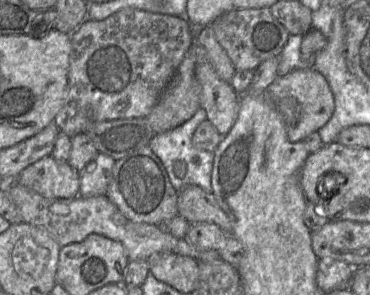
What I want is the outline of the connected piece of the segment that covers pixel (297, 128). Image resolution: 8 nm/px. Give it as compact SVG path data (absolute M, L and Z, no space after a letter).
M314 68L296 69L284 76L277 76L264 92L266 100L282 116L287 137L291 142L302 141L307 135L318 131L331 118L334 112L334 97L326 78Z

